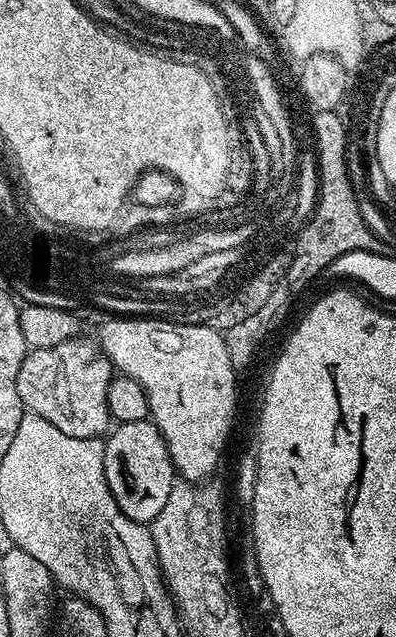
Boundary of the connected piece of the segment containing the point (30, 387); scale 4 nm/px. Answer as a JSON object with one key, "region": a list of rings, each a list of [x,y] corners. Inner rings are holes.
{"region":[[[78,336],[51,348],[29,350],[19,368],[17,391],[28,413],[55,424],[59,432],[76,438],[101,438],[111,430],[109,385],[114,377],[113,364],[100,345]]]}

